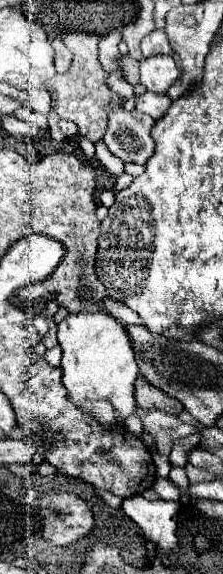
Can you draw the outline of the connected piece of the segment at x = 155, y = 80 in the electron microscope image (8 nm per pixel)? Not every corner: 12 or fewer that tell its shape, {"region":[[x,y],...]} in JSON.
{"region":[[173,55],[141,61],[147,91],[167,93],[179,79]]}

